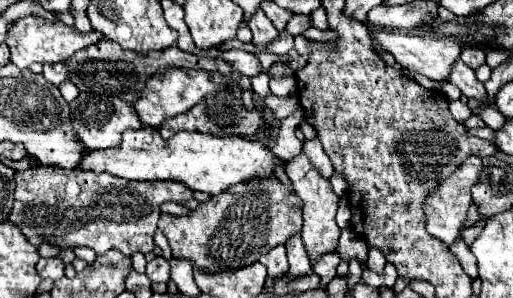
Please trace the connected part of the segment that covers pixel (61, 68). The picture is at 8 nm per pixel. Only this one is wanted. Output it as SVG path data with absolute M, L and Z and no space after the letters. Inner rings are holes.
M58 62L58 64L44 64L44 72L46 80L50 80L54 86L60 86L62 82L68 80L70 72L66 68L66 62Z

